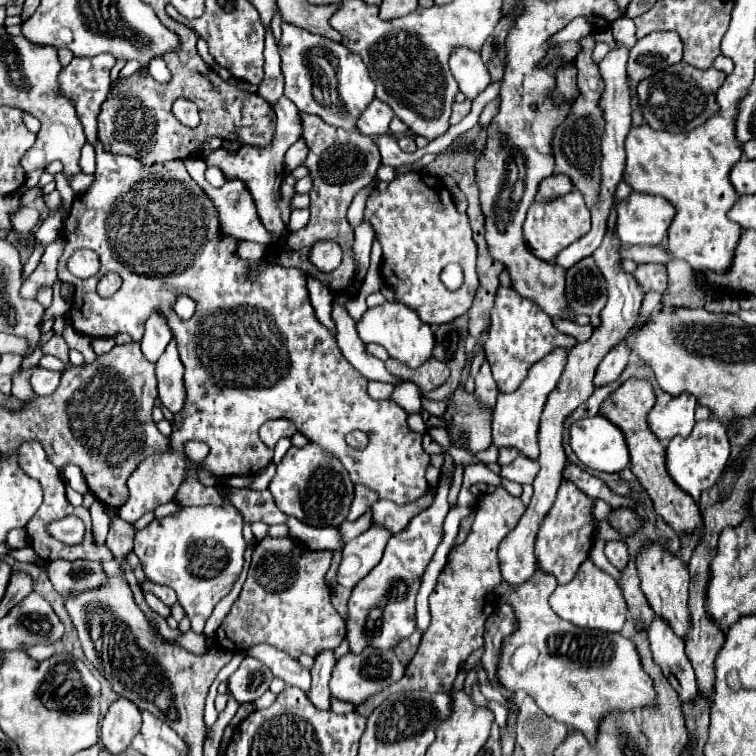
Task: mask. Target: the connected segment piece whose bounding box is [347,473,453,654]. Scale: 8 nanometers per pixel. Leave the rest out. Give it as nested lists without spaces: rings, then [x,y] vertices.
[[[441,473],[435,502],[411,518],[407,532],[391,536],[387,542],[383,560],[355,586],[349,598],[349,620],[347,620],[347,638],[351,652],[359,654],[365,646],[375,648],[393,648],[401,638],[409,636],[415,630],[415,596],[421,584],[425,566],[431,562],[437,544],[441,542],[441,526],[449,512],[448,492],[453,482],[451,473]]]

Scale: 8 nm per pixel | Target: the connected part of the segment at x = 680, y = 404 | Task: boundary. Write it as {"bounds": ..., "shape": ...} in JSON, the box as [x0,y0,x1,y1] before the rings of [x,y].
{"bounds":[649,392,697,444],"shape":[[[689,392],[671,398],[665,406],[655,404],[649,412],[649,428],[663,444],[669,444],[675,436],[687,436],[695,426],[695,406],[697,400]]]}

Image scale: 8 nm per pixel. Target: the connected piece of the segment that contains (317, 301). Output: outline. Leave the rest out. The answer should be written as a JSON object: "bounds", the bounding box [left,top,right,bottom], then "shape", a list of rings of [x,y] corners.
{"bounds":[307,278,335,336],"shape":[[[307,278],[307,288],[309,288],[309,296],[317,320],[335,336],[335,322],[331,318],[331,304],[335,296],[321,282],[315,282],[315,278]]]}

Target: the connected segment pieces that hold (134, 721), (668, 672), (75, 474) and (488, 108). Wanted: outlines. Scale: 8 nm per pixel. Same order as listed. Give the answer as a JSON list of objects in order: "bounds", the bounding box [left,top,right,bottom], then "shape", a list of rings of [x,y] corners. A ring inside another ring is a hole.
[{"bounds":[101,698,141,754],"shape":[[[119,698],[109,706],[101,722],[101,742],[109,754],[121,754],[131,744],[139,728],[141,728],[139,708],[131,704],[131,700]]]},{"bounds":[647,618,699,702],"shape":[[[661,618],[653,620],[647,634],[655,664],[663,670],[663,674],[667,676],[667,680],[683,702],[695,702],[699,690],[695,684],[695,672],[685,654],[683,640],[675,636],[667,622]]]},{"bounds":[63,464,87,494],"shape":[[[67,464],[65,468],[63,468],[63,476],[65,476],[65,482],[73,488],[73,490],[77,490],[77,492],[81,492],[81,494],[87,494],[87,484],[85,484],[85,480],[83,480],[83,474],[81,474],[81,470],[75,466],[75,464]]]},{"bounds":[479,98,499,128],"shape":[[[499,98],[491,100],[489,104],[485,104],[485,108],[483,108],[483,112],[481,112],[481,118],[479,118],[479,128],[481,128],[481,126],[487,126],[487,124],[495,118],[497,110],[499,110]]]}]

